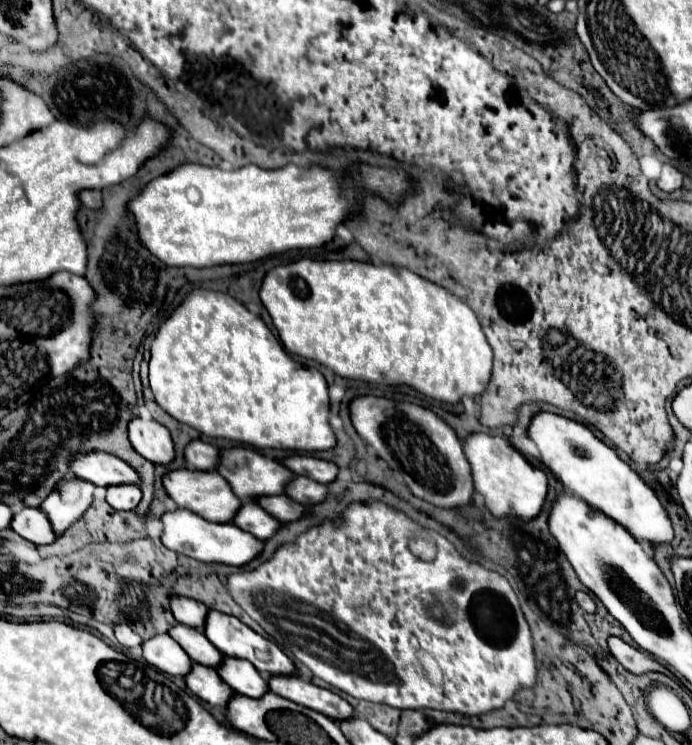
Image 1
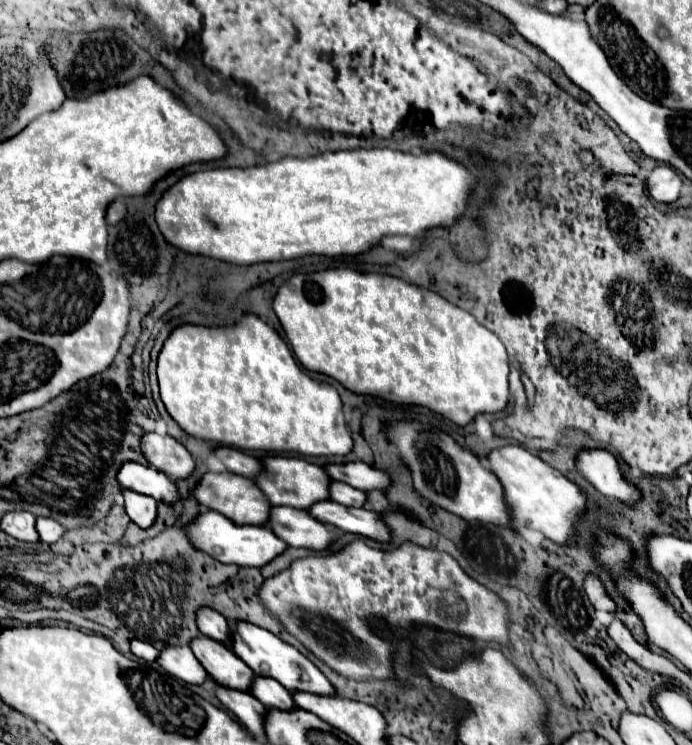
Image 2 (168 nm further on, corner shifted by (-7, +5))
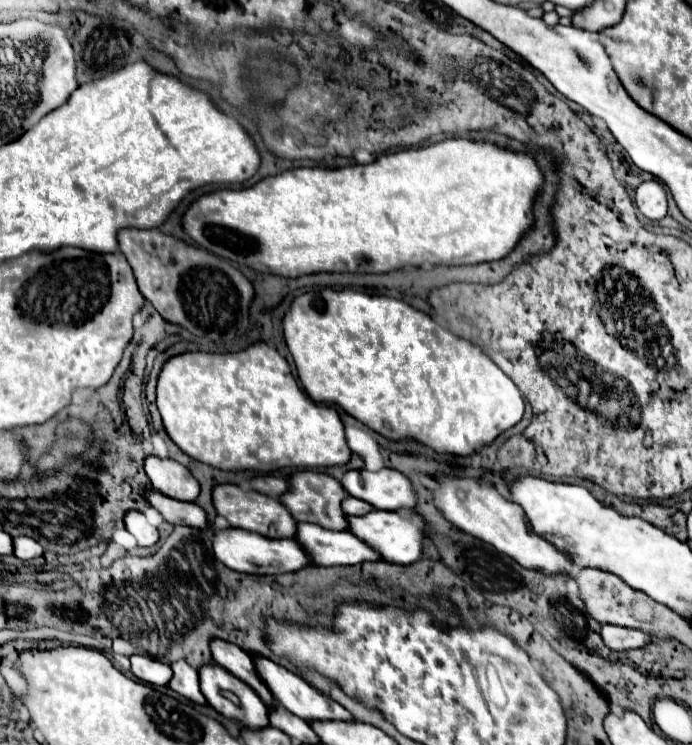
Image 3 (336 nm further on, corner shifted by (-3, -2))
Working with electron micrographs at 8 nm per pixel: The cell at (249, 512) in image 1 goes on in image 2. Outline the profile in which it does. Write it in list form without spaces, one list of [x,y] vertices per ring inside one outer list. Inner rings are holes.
[[[272,506],[268,528],[288,546],[324,550],[332,542],[332,534],[322,522],[312,518],[308,510],[290,506]]]

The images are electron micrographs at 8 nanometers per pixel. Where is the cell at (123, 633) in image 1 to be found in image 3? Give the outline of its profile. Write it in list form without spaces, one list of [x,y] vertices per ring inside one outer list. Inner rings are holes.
[[[132,655],[130,661],[132,661],[132,673],[150,685],[162,687],[162,685],[168,685],[168,681],[172,679],[172,669],[160,661],[154,661],[142,655]]]

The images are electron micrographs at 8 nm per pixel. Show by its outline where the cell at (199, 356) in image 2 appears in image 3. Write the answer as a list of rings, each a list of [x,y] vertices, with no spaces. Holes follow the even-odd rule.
[[[254,343],[250,345],[248,349],[244,351],[238,351],[238,353],[226,353],[226,355],[218,355],[218,353],[184,353],[184,355],[178,355],[178,357],[172,357],[170,361],[166,361],[166,365],[162,367],[162,373],[158,377],[158,399],[156,399],[156,405],[158,405],[158,411],[162,415],[162,421],[164,421],[164,427],[166,427],[166,433],[170,435],[170,439],[192,459],[200,461],[200,463],[206,463],[210,467],[216,467],[216,469],[222,469],[222,471],[258,471],[258,473],[270,473],[270,471],[276,471],[276,469],[282,469],[282,467],[296,467],[296,469],[314,469],[314,467],[332,467],[332,465],[346,465],[352,457],[350,453],[350,447],[346,443],[346,437],[344,437],[344,425],[336,413],[334,407],[328,407],[328,405],[320,405],[320,403],[314,403],[296,383],[292,371],[290,371],[290,365],[286,363],[286,359],[270,345],[266,343]]]

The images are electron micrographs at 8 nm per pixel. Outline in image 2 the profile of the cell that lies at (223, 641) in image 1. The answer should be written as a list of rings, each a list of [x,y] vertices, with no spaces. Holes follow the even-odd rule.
[[[236,622],[234,630],[232,630],[232,652],[244,660],[256,674],[260,676],[270,676],[274,680],[278,680],[284,688],[288,688],[290,692],[296,690],[304,690],[304,692],[312,692],[312,694],[334,694],[334,686],[328,682],[328,678],[302,654],[298,652],[294,646],[290,646],[288,642],[284,642],[282,638],[274,636],[272,632],[250,624],[250,622]]]

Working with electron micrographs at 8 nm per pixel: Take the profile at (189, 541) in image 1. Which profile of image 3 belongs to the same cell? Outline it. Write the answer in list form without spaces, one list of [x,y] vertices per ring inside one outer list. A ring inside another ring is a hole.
[[[222,529],[214,535],[214,553],[230,569],[252,575],[276,575],[276,573],[292,573],[310,565],[312,559],[306,555],[306,549],[296,539],[268,539],[258,533],[244,529]]]

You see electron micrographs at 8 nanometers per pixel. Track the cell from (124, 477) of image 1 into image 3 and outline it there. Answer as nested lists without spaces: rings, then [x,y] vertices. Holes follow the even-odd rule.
[[[152,491],[146,495],[148,503],[158,509],[162,513],[162,517],[172,523],[172,525],[188,525],[188,527],[198,527],[198,529],[206,529],[208,527],[208,517],[206,511],[196,505],[196,503],[184,503],[184,501],[176,501],[170,497],[164,497],[158,491]]]

